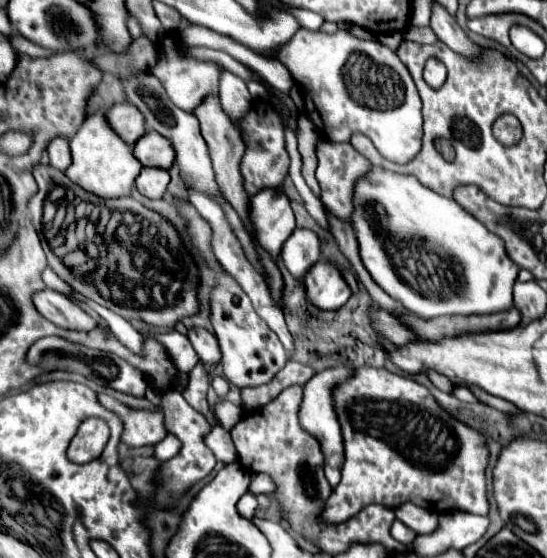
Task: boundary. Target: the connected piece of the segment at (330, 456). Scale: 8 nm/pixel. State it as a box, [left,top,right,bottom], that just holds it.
[299,369,353,487]

